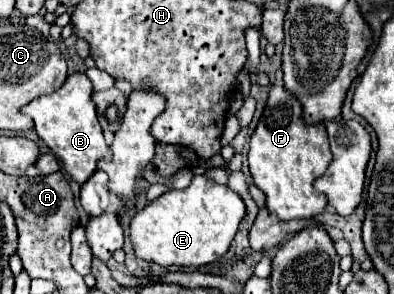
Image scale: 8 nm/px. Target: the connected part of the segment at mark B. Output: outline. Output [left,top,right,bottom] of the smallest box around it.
[22,75,112,185]

